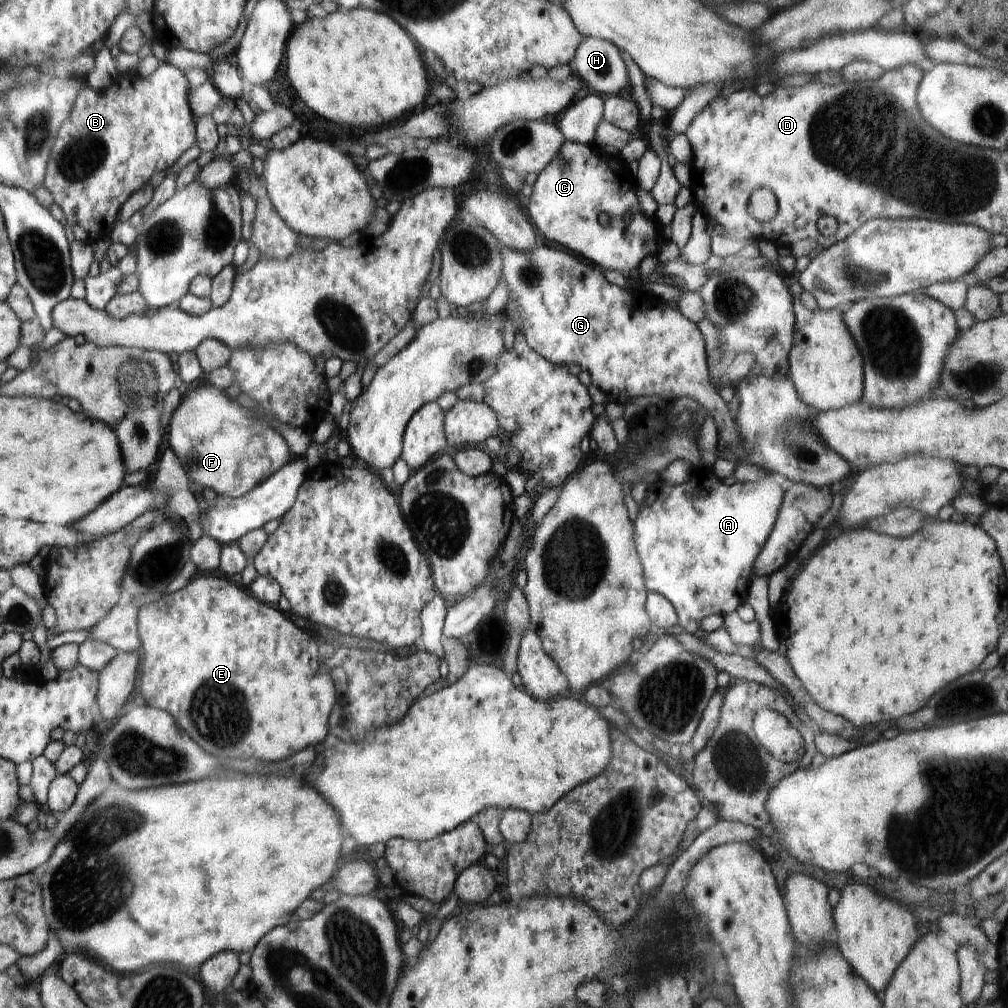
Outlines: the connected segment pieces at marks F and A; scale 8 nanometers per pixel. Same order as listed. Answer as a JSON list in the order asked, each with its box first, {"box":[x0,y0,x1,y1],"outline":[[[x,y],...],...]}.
[{"box":[165,381,293,498],"outline":[[[203,381],[195,384],[172,414],[165,438],[165,444],[174,450],[186,476],[197,488],[209,488],[228,498],[248,494],[293,458],[282,435],[257,420],[257,413],[238,404],[234,395],[231,390]]]},{"box":[633,472,784,635],"outline":[[[704,472],[698,482],[691,486],[690,482],[686,481],[678,486],[670,486],[666,484],[662,478],[659,478],[656,482],[652,482],[650,486],[647,486],[646,495],[642,504],[639,505],[638,516],[633,521],[634,526],[634,546],[636,546],[636,552],[638,552],[638,558],[642,562],[642,572],[644,574],[644,584],[647,592],[654,592],[663,596],[674,606],[676,614],[678,616],[678,623],[682,626],[682,630],[692,635],[699,634],[699,623],[704,620],[706,616],[712,616],[712,614],[720,614],[725,617],[730,612],[734,612],[740,604],[744,603],[749,595],[749,585],[751,584],[751,578],[753,575],[753,564],[758,554],[762,550],[762,547],[768,542],[770,533],[774,528],[774,522],[778,518],[778,508],[782,506],[782,496],[784,496],[784,484],[779,484],[779,478],[774,475],[766,476],[758,482],[740,482],[737,481],[731,486],[723,485],[722,479],[719,479],[713,472]]]}]

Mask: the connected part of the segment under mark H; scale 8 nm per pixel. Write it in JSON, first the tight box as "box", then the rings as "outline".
{"box":[574,37,631,96],"outline":[[[584,37],[576,50],[574,68],[591,92],[602,96],[616,96],[631,83],[618,48],[601,38]]]}

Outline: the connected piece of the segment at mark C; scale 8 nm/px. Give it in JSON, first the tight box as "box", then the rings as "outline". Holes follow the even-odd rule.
{"box":[526,142,668,276],"outline":[[[568,142],[560,148],[572,162],[550,162],[540,174],[528,197],[526,216],[537,233],[550,242],[576,252],[604,272],[616,270],[629,276],[647,256],[658,254],[668,238],[655,217],[642,212],[635,193],[630,166],[603,148]],[[631,214],[631,220],[625,217]]]}

